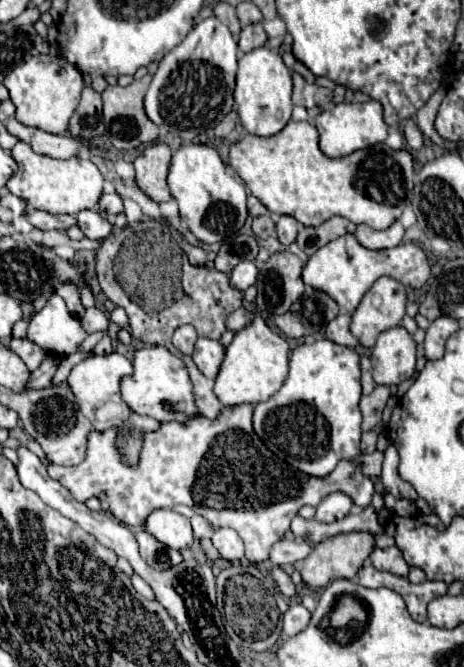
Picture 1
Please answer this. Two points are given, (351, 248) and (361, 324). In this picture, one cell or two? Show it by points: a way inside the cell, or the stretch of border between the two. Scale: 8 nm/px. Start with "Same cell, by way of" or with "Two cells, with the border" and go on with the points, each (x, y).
Two cells, with the border (351, 316), (360, 305), (364, 294), (382, 276), (390, 276), (390, 278), (399, 280), (404, 286), (407, 286), (407, 289)

